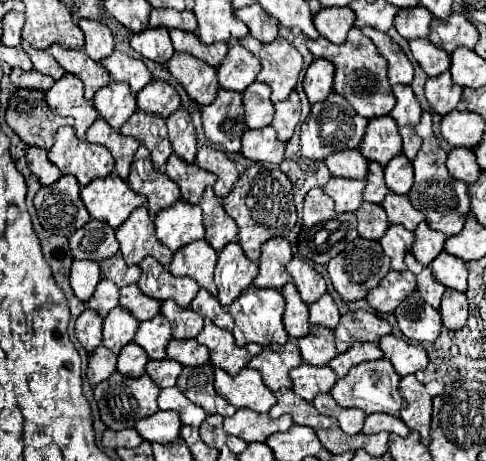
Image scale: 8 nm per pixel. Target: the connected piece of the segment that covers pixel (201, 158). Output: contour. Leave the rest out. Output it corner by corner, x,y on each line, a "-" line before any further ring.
202,146
196,154
196,164
218,176
218,180
214,184
214,194
218,198
226,198
228,192
232,190
232,186
236,184
236,178
238,178
236,164
228,158
228,154
218,150
218,148

